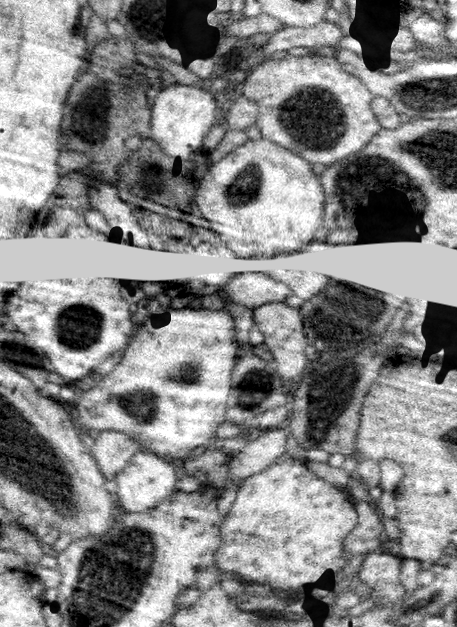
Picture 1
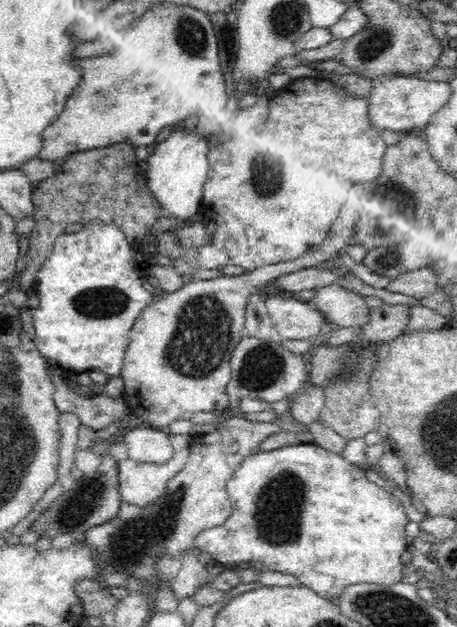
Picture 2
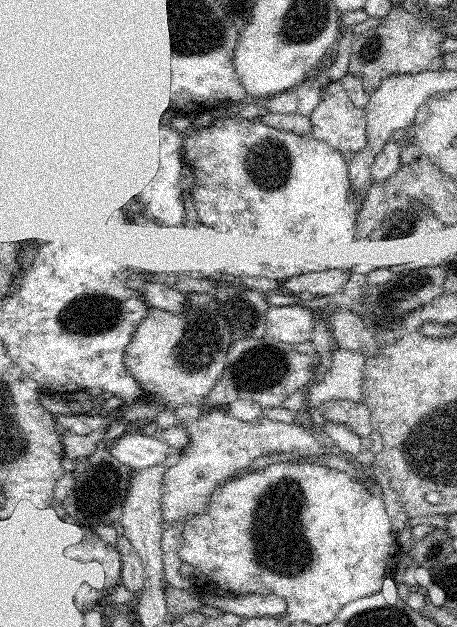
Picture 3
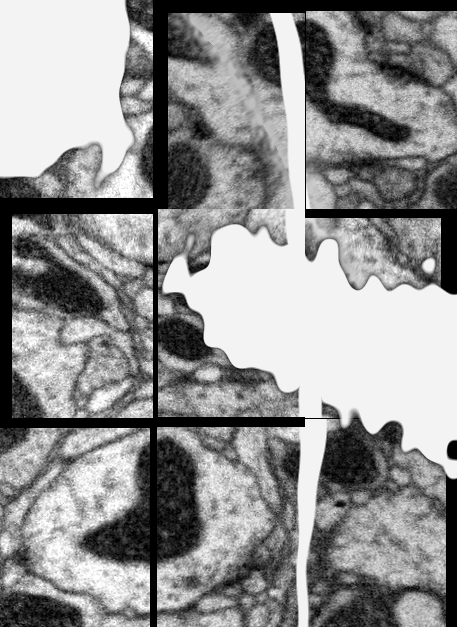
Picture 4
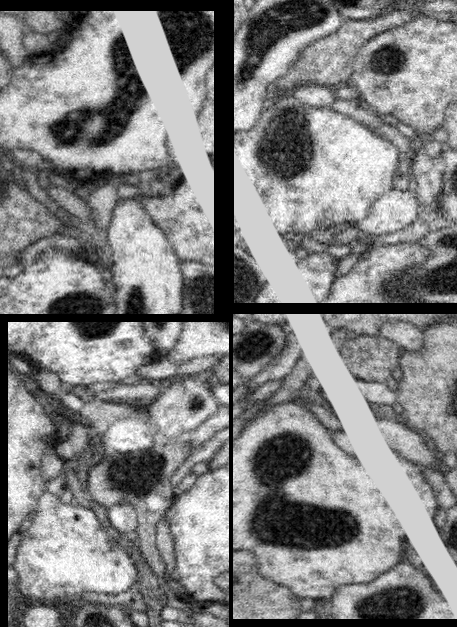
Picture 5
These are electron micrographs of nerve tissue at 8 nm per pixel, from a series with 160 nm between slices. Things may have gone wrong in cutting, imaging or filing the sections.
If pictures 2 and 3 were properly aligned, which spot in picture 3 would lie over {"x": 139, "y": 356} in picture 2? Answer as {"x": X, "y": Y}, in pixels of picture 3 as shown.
{"x": 128, "y": 369}

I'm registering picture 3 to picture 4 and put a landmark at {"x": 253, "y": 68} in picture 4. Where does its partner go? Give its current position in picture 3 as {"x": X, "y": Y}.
{"x": 220, "y": 41}

